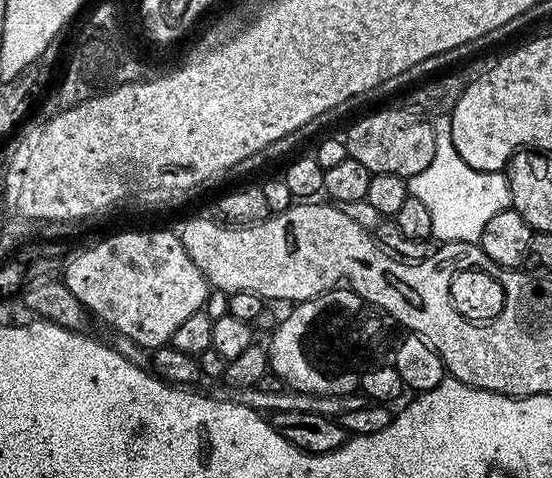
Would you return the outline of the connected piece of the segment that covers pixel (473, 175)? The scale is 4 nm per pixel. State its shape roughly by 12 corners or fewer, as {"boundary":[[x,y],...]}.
{"boundary":[[436,131],[434,164],[408,182],[445,243],[479,243],[512,206],[503,173],[470,168]]}

